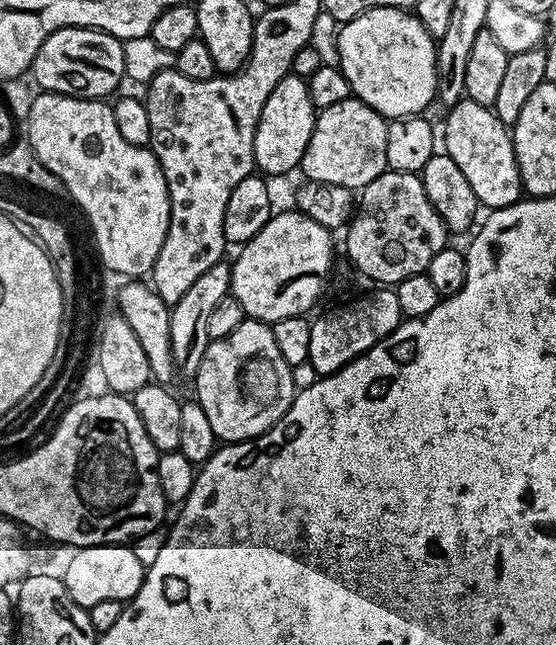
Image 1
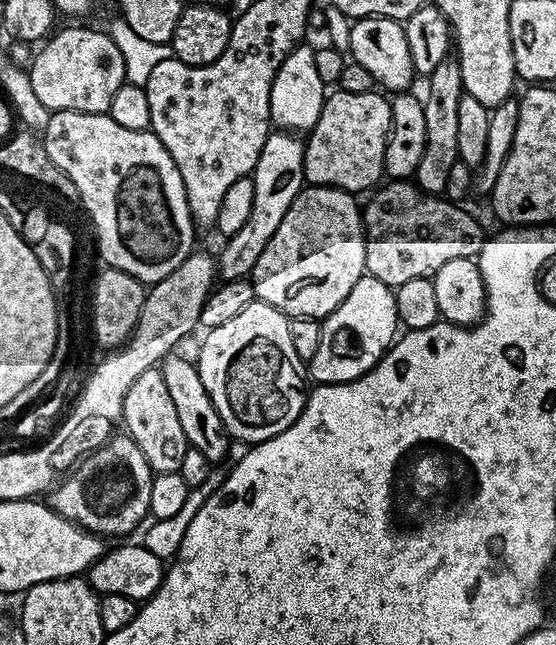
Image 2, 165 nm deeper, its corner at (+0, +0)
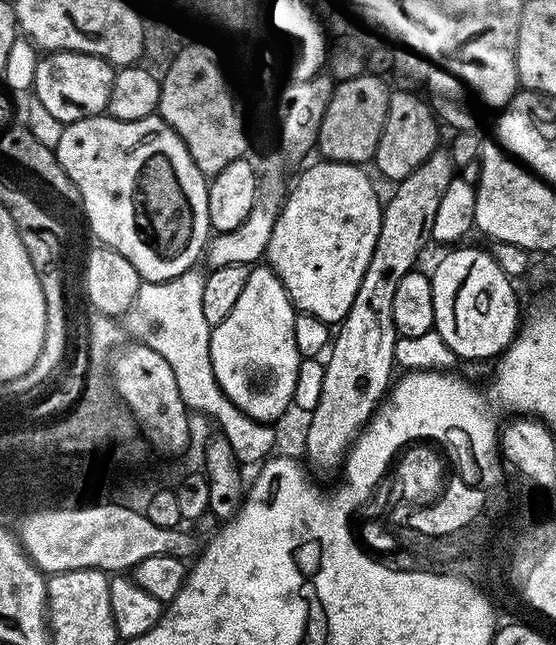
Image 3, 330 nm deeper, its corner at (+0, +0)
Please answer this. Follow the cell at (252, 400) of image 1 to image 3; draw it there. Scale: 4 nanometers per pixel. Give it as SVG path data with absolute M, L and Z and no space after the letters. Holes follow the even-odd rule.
M256 266L252 268L250 278L246 278L246 287L238 297L234 310L230 310L229 316L218 327L211 329L208 337L208 363L216 379L216 387L238 411L259 424L272 424L287 408L293 407L295 383L299 380L302 361L298 346L294 346L294 322L297 315L297 309L274 269Z

